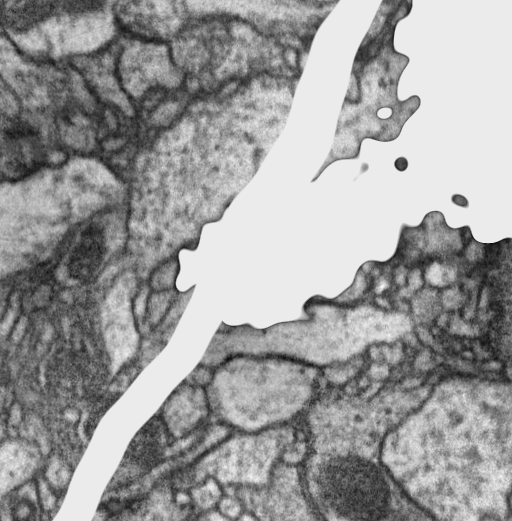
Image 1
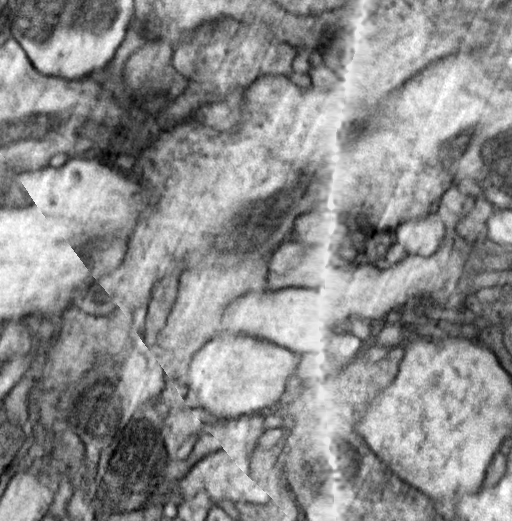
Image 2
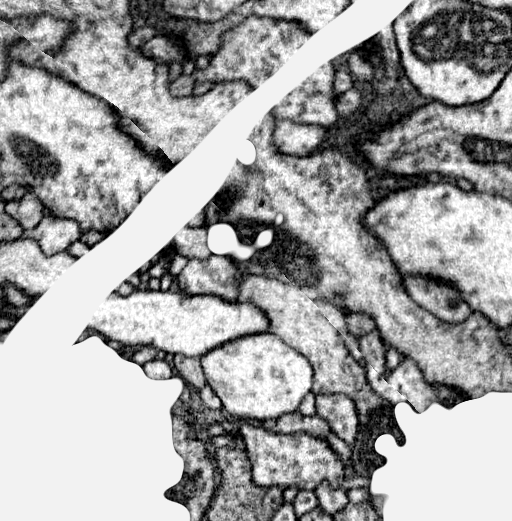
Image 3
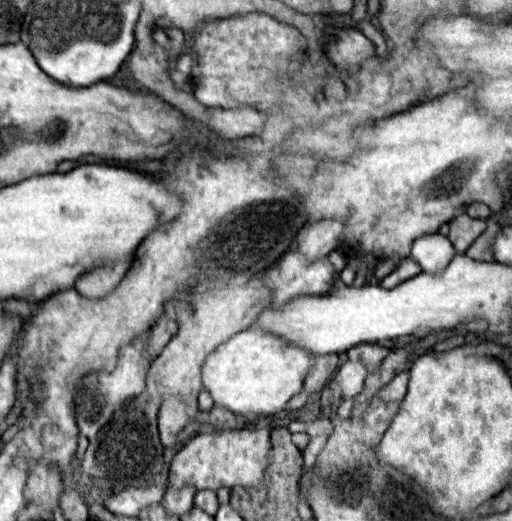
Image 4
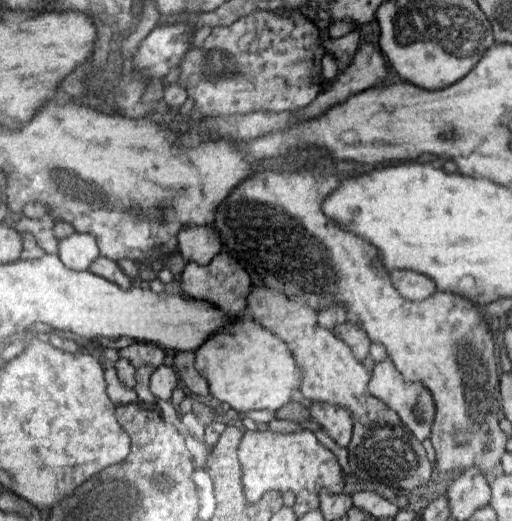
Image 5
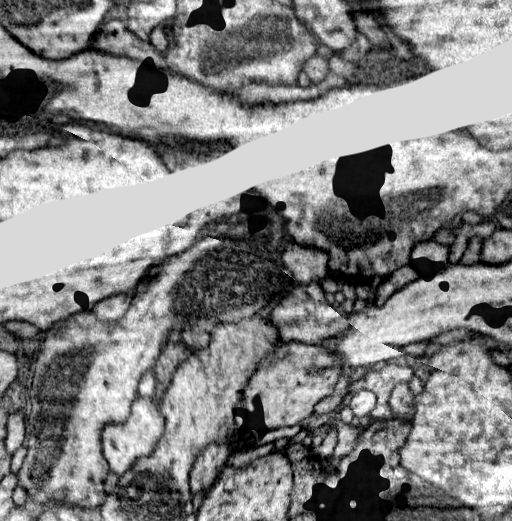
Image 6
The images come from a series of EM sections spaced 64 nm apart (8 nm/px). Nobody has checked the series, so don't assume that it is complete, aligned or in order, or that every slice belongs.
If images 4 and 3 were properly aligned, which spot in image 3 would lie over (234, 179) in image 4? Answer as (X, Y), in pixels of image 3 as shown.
(297, 197)

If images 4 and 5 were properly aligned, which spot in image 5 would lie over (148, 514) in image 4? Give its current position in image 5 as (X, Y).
(363, 514)

